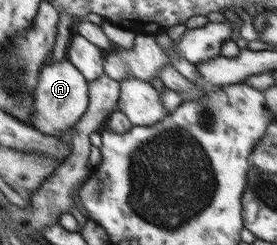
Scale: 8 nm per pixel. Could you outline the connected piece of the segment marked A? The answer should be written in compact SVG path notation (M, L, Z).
M66 58L51 63L40 74L40 83L36 88L36 107L30 116L31 127L45 135L57 137L63 131L80 123L87 114L89 102L91 102L91 84L81 72Z

